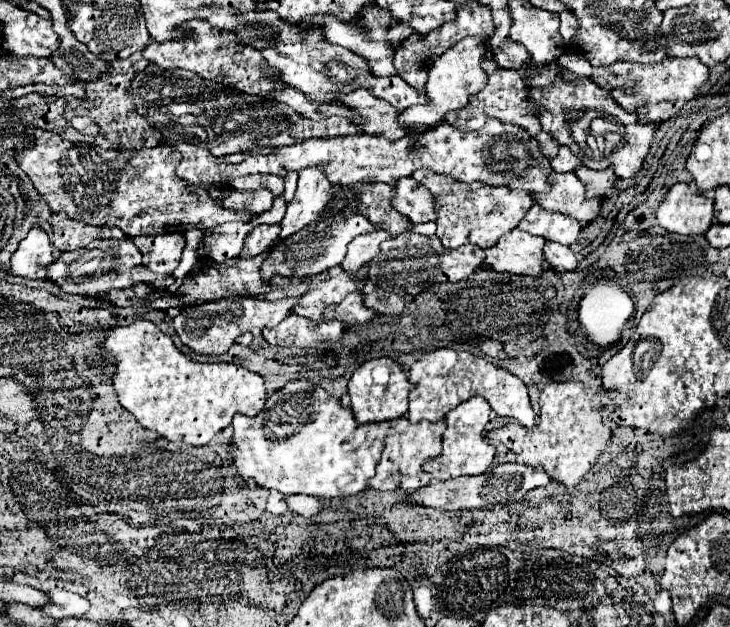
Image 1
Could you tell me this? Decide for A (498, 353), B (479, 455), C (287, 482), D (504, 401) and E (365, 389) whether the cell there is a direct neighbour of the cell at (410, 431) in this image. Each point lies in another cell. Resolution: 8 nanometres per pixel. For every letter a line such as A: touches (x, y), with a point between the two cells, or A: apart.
A: apart
B: touches (436, 455)
C: touches (380, 455)
D: touches (422, 420)
E: touches (390, 420)

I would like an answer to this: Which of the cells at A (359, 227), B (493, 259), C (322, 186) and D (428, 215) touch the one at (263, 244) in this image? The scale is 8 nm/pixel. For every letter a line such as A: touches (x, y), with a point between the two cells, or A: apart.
A: touches (272, 247)
B: apart
C: touches (279, 232)
D: apart

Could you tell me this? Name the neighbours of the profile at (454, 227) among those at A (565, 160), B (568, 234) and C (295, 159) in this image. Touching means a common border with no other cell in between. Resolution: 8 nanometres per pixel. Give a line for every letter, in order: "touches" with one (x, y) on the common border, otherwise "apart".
A: apart
B: touches (526, 213)
C: touches (477, 181)

